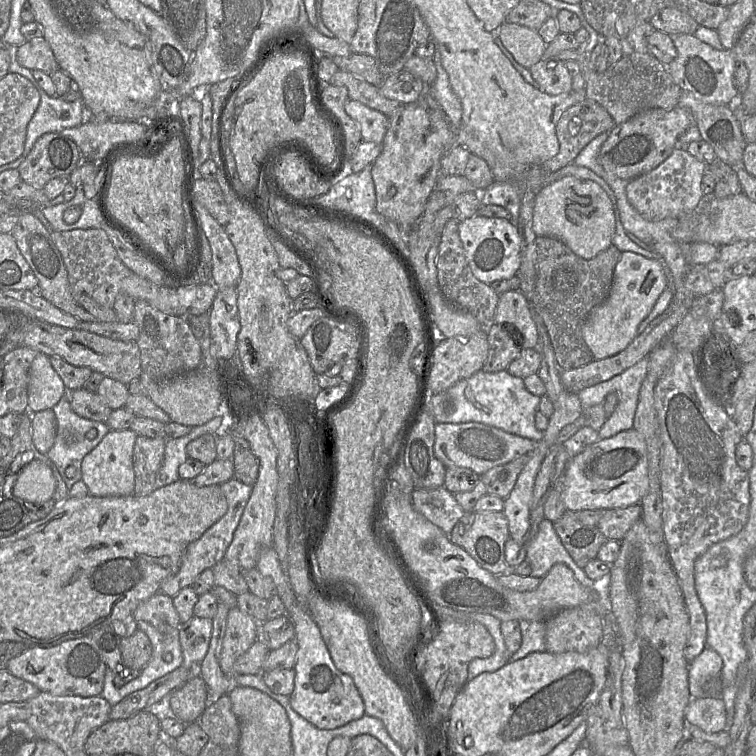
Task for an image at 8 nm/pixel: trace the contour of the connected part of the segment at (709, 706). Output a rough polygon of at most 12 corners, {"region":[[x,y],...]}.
{"region":[[721,697],[692,699],[685,718],[706,733],[727,729]]}

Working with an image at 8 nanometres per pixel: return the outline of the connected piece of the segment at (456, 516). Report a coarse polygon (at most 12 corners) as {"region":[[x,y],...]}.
{"region":[[444,486],[415,488],[414,509],[448,536],[465,514]]}

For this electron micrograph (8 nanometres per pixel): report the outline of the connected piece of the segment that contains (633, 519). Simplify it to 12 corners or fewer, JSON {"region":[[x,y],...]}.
{"region":[[640,504],[602,511],[597,528],[621,541],[642,519]]}

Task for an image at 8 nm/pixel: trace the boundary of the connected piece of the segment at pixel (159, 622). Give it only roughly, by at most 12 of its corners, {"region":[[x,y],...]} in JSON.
{"region":[[160,591],[133,613],[161,633],[179,628],[173,597]]}

